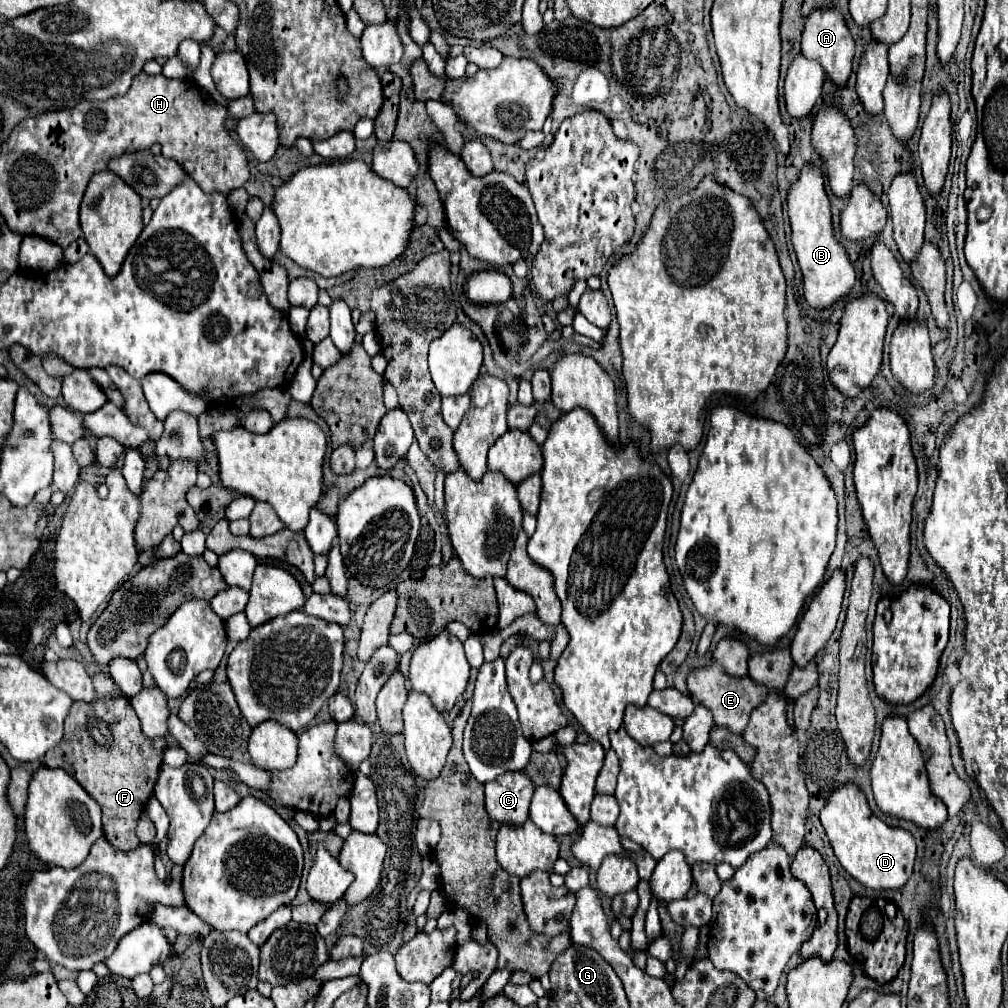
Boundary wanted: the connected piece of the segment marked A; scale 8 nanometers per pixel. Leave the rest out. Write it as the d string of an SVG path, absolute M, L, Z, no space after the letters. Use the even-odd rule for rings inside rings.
M819 9L819 11L811 13L811 17L805 23L801 53L803 53L803 57L817 61L823 67L825 79L829 79L839 89L847 83L847 79L851 75L855 43L853 43L849 29L845 27L845 21L843 21L843 15L839 13L839 9Z

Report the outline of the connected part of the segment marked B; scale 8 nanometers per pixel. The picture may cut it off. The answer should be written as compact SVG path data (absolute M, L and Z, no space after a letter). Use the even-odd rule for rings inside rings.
M805 167L799 179L789 187L789 221L793 233L791 243L803 273L805 299L813 309L819 311L829 309L839 299L851 293L855 285L855 271L845 253L845 247L833 235L829 197L825 193L825 181L821 169Z

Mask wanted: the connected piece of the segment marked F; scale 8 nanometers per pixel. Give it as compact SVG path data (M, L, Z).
M125 697L95 699L91 703L75 701L67 715L63 741L45 755L45 765L67 769L99 803L105 839L119 851L133 851L141 845L135 827L153 795L163 749L165 739L143 737L139 717Z

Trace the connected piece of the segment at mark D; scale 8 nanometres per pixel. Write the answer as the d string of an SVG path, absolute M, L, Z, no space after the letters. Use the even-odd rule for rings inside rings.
M845 785L829 797L829 803L821 811L821 823L841 867L863 887L873 891L899 891L907 885L913 875L915 839L909 831L887 827L877 819L857 785Z

